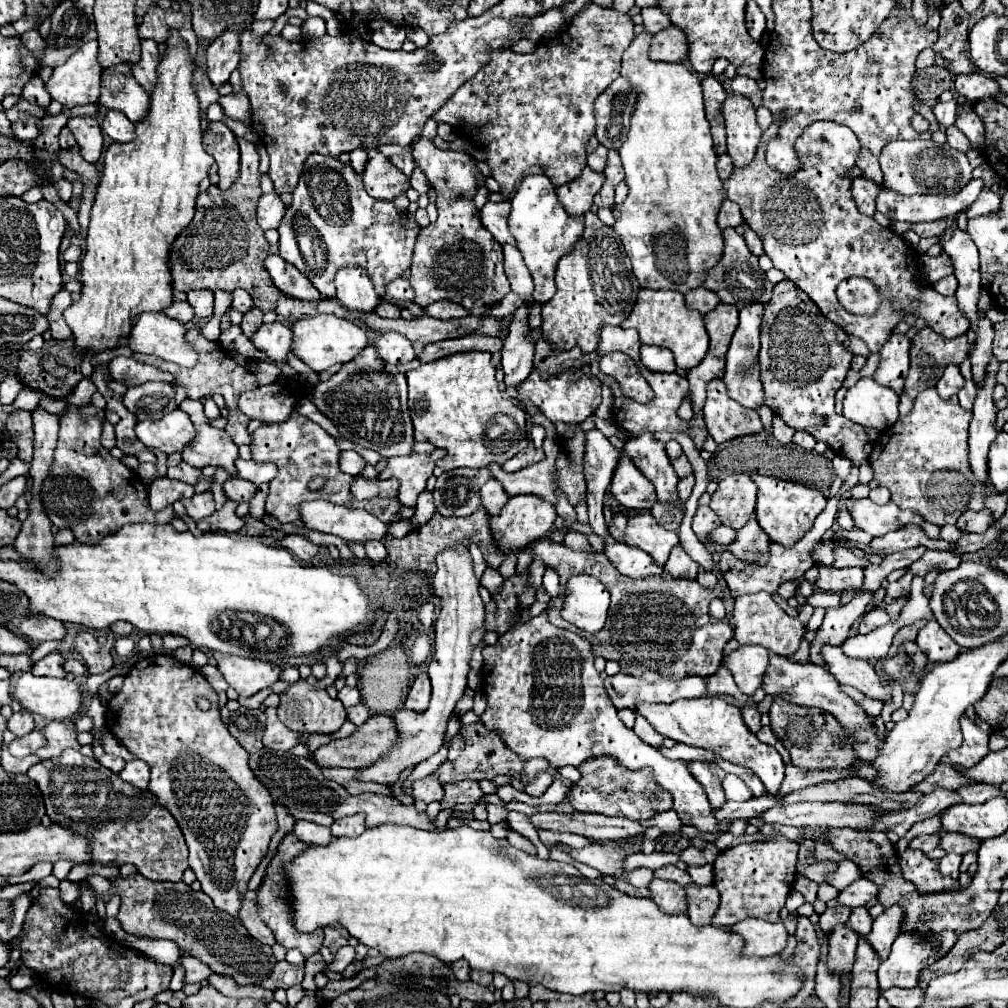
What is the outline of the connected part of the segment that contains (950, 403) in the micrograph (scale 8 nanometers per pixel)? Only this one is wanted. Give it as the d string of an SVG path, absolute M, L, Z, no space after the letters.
M925 389L915 397L913 409L901 417L891 429L883 431L881 437L873 443L873 453L869 457L869 463L873 467L875 479L891 491L891 499L901 509L911 509L921 513L927 521L933 525L955 525L961 513L965 511L981 511L983 501L989 494L985 485L977 483L973 479L973 473L969 471L969 449L967 449L967 431L969 431L969 419L973 417L971 411L963 409L957 401L957 397L941 399L935 389Z

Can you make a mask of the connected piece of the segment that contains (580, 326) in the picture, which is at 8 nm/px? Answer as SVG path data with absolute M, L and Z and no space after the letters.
M591 211L585 213L585 233L577 241L573 253L569 253L567 257L559 261L555 285L557 285L557 293L553 295L551 301L543 303L543 327L541 329L543 329L545 341L551 343L551 347L557 351L569 351L575 345L579 345L583 353L593 353L599 345L601 327L619 325L623 319L627 319L639 293L639 283L631 271L631 261L623 251L623 243L619 235L615 233L613 227L603 225L599 217Z

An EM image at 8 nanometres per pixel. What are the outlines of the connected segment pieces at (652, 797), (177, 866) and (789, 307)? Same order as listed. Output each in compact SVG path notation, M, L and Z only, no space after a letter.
M589 759L589 763L581 763L579 771L581 779L569 787L569 793L565 797L575 811L647 821L653 815L669 811L673 807L673 797L669 795L669 791L653 783L653 775L649 775L649 771L625 771L625 767L617 767L613 759Z
M75 749L63 751L57 759L37 763L27 775L41 787L51 821L91 839L93 861L133 863L151 881L181 881L187 869L185 839L173 815L157 805L151 791L135 789L97 759L85 757Z
M783 279L775 285L771 301L765 305L765 315L761 323L761 351L759 351L759 365L761 365L761 383L765 389L765 403L779 415L791 429L807 431L817 441L827 443L837 455L847 457L851 461L863 463L867 459L863 445L869 443L865 427L845 419L843 415L835 413L835 393L841 389L843 379L851 367L853 353L845 347L849 335L841 331L841 327L827 321L817 305L789 279Z

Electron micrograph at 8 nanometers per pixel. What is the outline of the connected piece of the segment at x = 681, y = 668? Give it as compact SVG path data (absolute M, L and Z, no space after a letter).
M547 539L535 541L531 545L533 555L541 557L547 567L561 573L561 589L565 581L575 573L589 573L597 577L611 593L609 619L603 631L589 635L591 651L595 657L611 659L621 665L623 673L641 677L655 683L657 677L683 679L687 675L711 677L721 667L723 647L733 637L731 623L727 619L719 621L709 613L709 603L713 599L723 599L723 587L713 589L701 587L691 579L671 579L671 577L649 577L649 579L629 579L615 571L615 567L597 553L573 551L563 543L553 543Z

